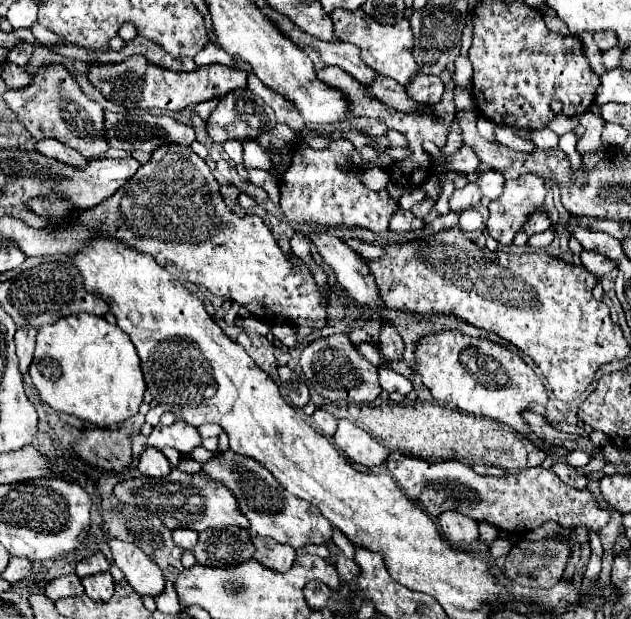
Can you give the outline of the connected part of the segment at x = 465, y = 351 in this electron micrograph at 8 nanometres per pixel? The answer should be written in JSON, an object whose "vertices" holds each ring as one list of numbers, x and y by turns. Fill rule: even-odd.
{"vertices":[[445,330,441,336,427,336,419,342,415,352,417,372,421,374,423,384,429,388,431,396,439,402,449,402,453,408,485,416,497,422,505,422,515,432,523,434,533,442,539,450,549,456,567,456,569,450,565,446,553,446,541,440,523,420,523,412,529,410,531,404,547,404,545,386,531,366,523,362,523,358,511,352,505,346,493,344,491,340,463,336,455,330]]}

